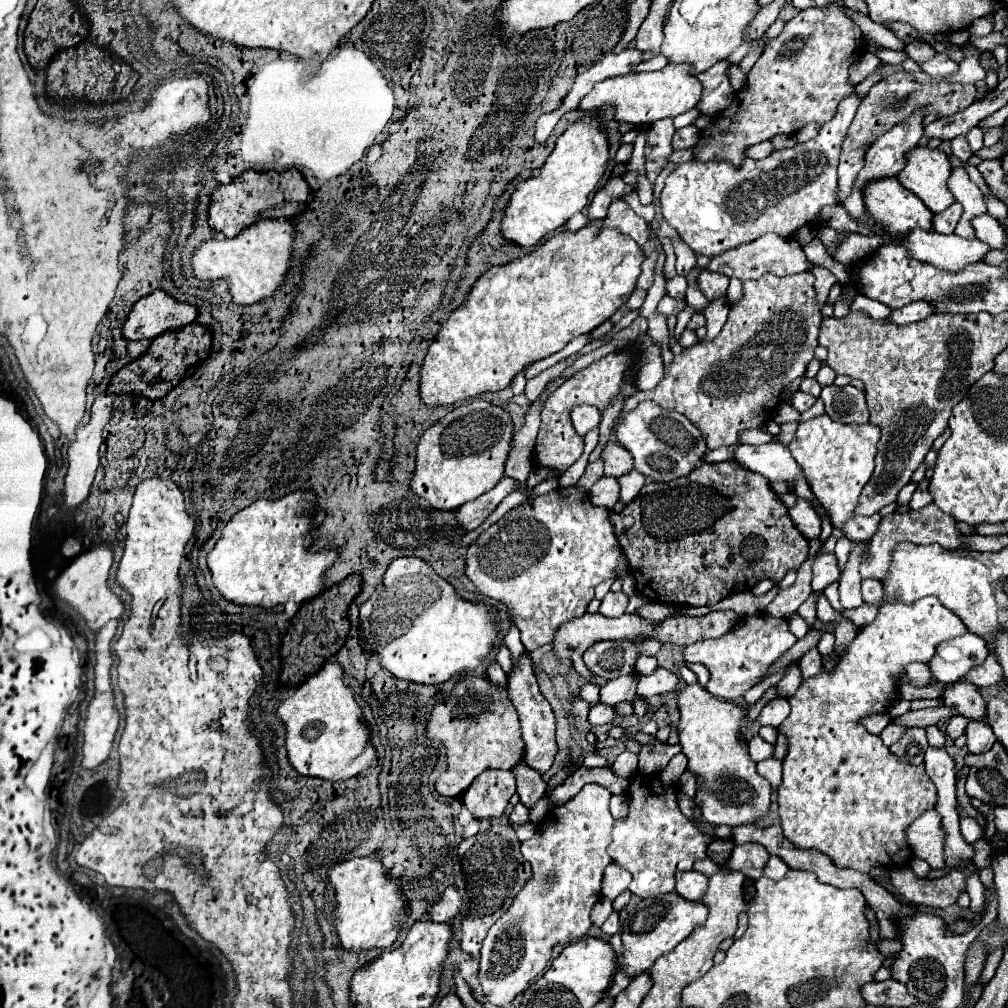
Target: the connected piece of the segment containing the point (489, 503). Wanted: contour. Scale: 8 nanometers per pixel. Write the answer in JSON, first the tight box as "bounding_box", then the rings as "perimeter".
{"bounding_box":[455,478,517,532],"perimeter":[[[503,478],[493,490],[485,492],[485,496],[479,496],[477,500],[469,502],[469,504],[461,504],[461,508],[455,510],[455,518],[457,518],[457,526],[465,532],[477,528],[495,508],[497,504],[511,494],[511,490],[515,488],[517,480],[513,478]]]}

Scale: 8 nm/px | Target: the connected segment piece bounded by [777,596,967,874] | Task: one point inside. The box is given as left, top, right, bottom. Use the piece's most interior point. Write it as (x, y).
(843, 793)

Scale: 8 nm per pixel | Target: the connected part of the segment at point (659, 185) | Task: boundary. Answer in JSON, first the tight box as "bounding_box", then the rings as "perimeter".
{"bounding_box":[654,163,676,201],"perimeter":[[[668,163],[668,165],[660,172],[655,182],[654,200],[660,201],[660,194],[662,189],[664,188],[665,180],[667,176],[669,176],[669,174],[671,174],[671,172],[676,168],[676,166],[676,164]]]}

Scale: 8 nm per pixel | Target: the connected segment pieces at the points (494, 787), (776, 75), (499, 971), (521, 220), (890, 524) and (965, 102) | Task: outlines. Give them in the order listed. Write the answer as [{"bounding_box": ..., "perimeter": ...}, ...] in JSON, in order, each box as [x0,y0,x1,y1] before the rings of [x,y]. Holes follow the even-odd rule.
[{"bounding_box":[461,770,515,820],"perimeter":[[[485,770],[465,790],[461,802],[475,820],[493,820],[505,812],[513,794],[515,776],[511,770]]]},{"bounding_box":[693,4,865,166],"perimeter":[[[831,4],[829,10],[821,8],[801,10],[793,20],[785,24],[783,32],[765,46],[763,54],[747,74],[747,84],[733,96],[733,104],[725,108],[725,112],[719,112],[713,118],[713,124],[709,124],[709,128],[701,130],[699,142],[693,146],[693,160],[729,162],[741,166],[751,146],[771,140],[777,134],[793,136],[799,128],[803,128],[809,122],[817,124],[829,122],[837,112],[837,104],[853,92],[853,86],[849,84],[849,66],[863,54],[865,54],[865,38],[859,26],[843,12],[843,8]]]},{"bounding_box":[479,784,613,1006],"perimeter":[[[585,784],[583,790],[565,802],[563,806],[551,808],[543,818],[543,824],[537,826],[533,838],[521,844],[521,854],[533,866],[533,878],[523,886],[523,890],[513,900],[511,908],[489,928],[487,938],[481,948],[479,964],[479,984],[487,1000],[495,1006],[507,1006],[521,994],[535,978],[539,978],[551,962],[551,950],[559,944],[567,946],[581,940],[591,928],[591,908],[601,898],[601,878],[603,870],[611,864],[607,846],[611,844],[613,816],[609,812],[611,792],[599,784]]]},{"bounding_box":[501,116,609,248],"perimeter":[[[583,116],[583,120],[571,124],[555,144],[547,162],[541,166],[537,176],[521,180],[513,190],[501,218],[501,236],[521,248],[535,246],[545,234],[557,230],[587,206],[589,192],[597,186],[605,174],[609,162],[609,144],[599,122],[595,118]]]},{"bounding_box":[861,504,967,582],"perimeter":[[[929,504],[921,510],[915,512],[893,512],[891,516],[885,516],[879,522],[877,532],[873,534],[873,538],[869,540],[869,558],[861,564],[862,578],[872,578],[883,582],[891,564],[891,552],[895,548],[895,544],[899,542],[913,542],[913,544],[941,544],[947,550],[959,550],[959,548],[967,548],[965,542],[961,540],[961,534],[957,530],[957,520],[953,520],[953,516],[941,512],[935,504]]]},{"bounding_box":[837,72,976,204],"perimeter":[[[897,72],[891,74],[887,78],[883,78],[881,82],[877,82],[869,94],[863,98],[863,102],[857,108],[857,114],[849,126],[847,138],[843,140],[841,146],[841,162],[839,162],[839,190],[837,190],[837,200],[839,204],[845,202],[845,198],[849,196],[849,192],[853,190],[853,184],[857,180],[857,174],[861,170],[863,164],[863,156],[867,152],[867,144],[871,144],[877,136],[885,134],[887,130],[891,130],[897,122],[909,118],[917,108],[927,108],[927,114],[939,114],[939,116],[951,116],[957,114],[965,108],[969,108],[969,104],[973,104],[976,96],[976,88],[972,84],[947,83],[941,84],[919,84],[913,80],[913,76],[909,72]],[[905,100],[905,106],[895,110],[893,106]]]}]

